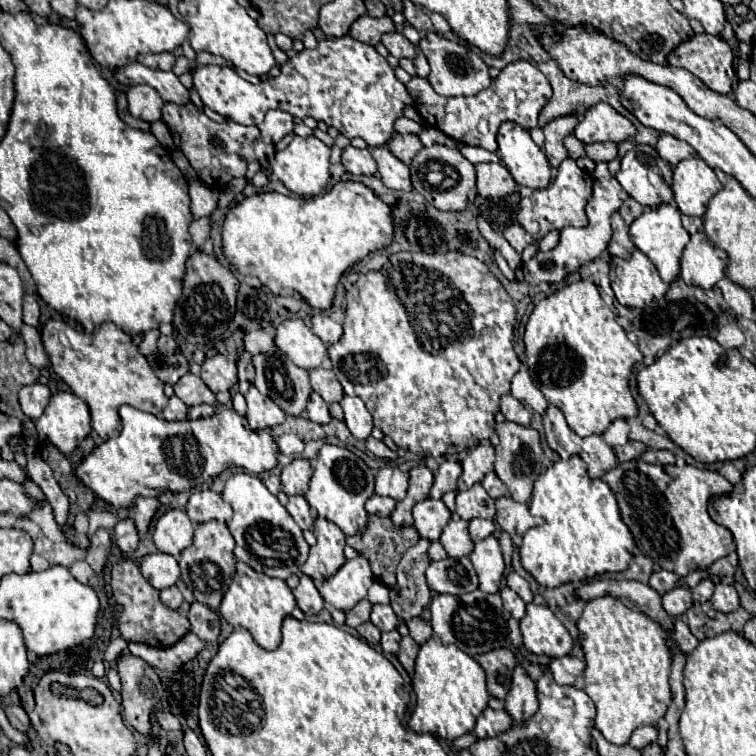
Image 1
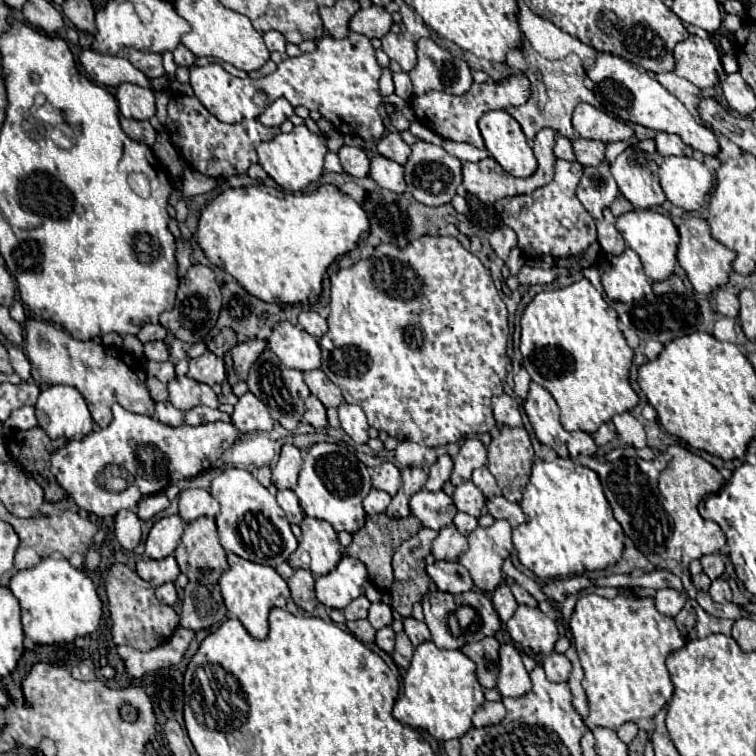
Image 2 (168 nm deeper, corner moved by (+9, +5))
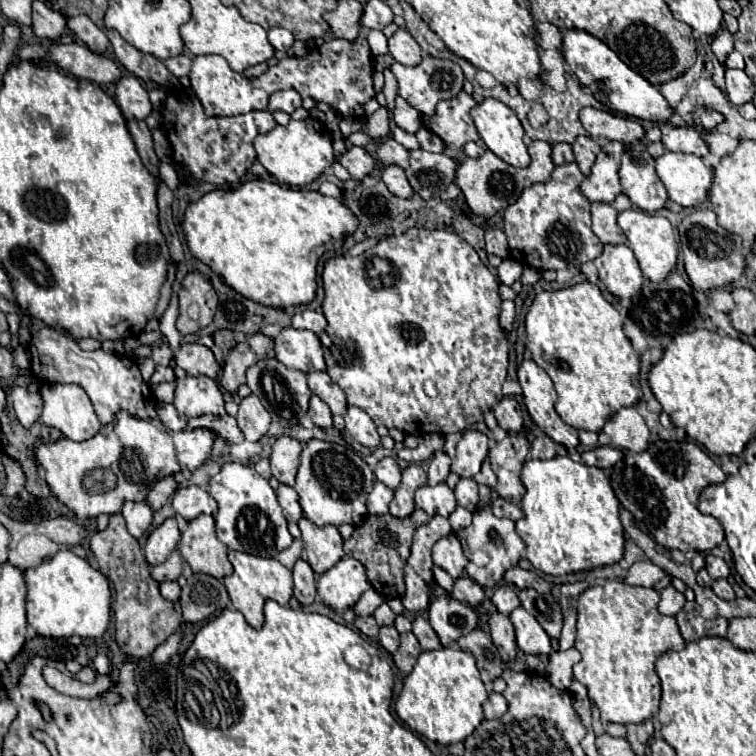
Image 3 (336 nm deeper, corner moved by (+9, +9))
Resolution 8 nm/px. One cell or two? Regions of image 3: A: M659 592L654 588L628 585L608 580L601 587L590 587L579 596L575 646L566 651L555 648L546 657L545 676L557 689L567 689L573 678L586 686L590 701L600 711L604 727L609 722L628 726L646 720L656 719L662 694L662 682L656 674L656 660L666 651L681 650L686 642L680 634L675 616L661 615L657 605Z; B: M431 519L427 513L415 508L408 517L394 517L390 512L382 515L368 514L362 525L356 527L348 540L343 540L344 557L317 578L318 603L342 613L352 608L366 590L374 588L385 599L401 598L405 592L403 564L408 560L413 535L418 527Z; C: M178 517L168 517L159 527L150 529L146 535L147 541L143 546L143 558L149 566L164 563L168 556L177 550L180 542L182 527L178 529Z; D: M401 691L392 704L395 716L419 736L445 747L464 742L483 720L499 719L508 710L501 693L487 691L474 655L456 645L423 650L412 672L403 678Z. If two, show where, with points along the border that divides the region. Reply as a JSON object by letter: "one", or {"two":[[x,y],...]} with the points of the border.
{"A":{"two":[[575,646],[580,658],[572,667],[573,677]]},"B":{"two":[[345,555],[353,556],[363,566],[371,587]]},"C":"one","D":{"two":[[489,692],[487,699],[482,704],[482,713],[485,719]]}}

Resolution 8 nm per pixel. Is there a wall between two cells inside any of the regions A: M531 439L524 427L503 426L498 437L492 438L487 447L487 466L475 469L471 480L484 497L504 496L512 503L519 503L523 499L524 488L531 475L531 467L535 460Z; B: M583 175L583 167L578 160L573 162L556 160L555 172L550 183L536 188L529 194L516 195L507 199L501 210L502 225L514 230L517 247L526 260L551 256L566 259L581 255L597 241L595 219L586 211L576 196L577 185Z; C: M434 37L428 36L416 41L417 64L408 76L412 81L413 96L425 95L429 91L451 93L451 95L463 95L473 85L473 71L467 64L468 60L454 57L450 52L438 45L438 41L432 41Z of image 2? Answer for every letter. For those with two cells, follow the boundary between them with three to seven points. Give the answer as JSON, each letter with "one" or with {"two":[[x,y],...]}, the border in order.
{"A":{"two":[[487,466],[495,481],[501,495]]},"B":"one","C":"one"}

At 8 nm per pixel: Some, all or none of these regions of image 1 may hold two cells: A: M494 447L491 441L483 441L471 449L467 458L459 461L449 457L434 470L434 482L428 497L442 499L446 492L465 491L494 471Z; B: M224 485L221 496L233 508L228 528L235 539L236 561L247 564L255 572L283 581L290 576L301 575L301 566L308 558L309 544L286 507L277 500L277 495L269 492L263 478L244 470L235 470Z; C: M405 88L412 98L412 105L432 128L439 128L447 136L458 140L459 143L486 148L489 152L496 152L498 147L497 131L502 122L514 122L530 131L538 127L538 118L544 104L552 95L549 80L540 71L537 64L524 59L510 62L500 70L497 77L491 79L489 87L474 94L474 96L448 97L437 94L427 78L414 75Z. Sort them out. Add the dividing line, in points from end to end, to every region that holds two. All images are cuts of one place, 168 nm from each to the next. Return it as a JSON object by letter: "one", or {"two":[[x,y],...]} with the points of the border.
{"A":{"two":[[460,461],[461,473],[457,481],[458,490]]},"B":"one","C":"one"}

